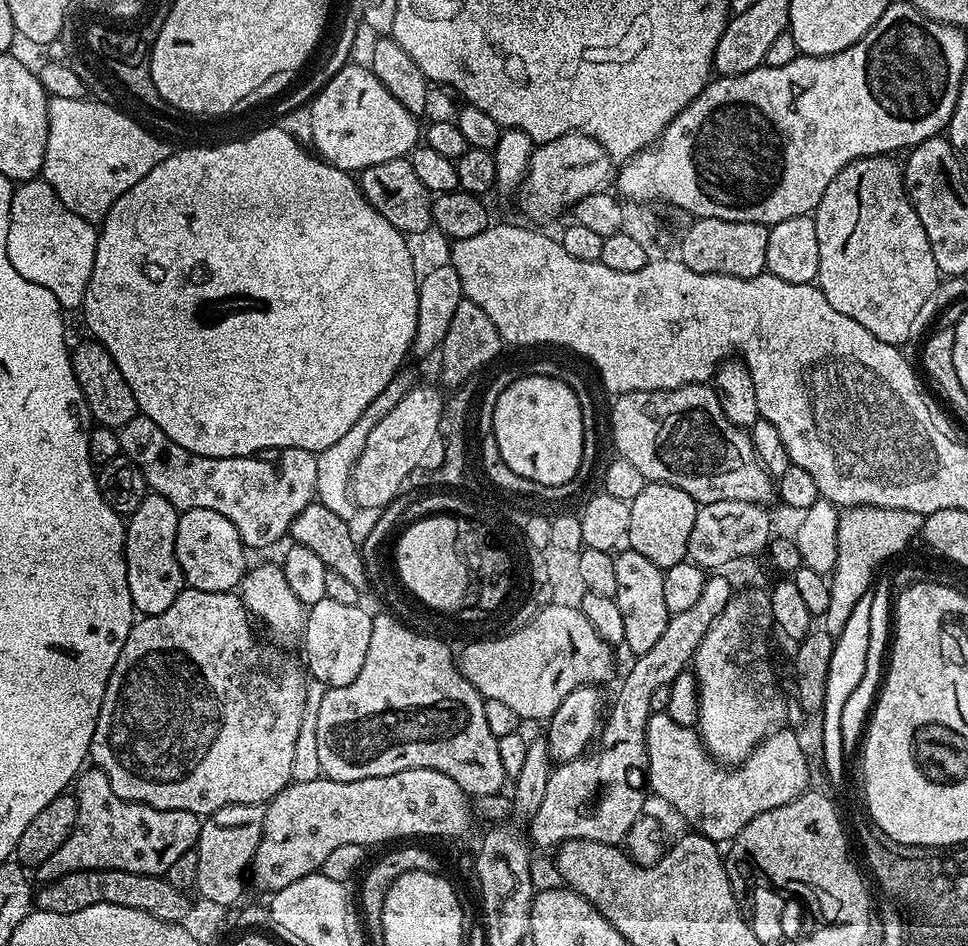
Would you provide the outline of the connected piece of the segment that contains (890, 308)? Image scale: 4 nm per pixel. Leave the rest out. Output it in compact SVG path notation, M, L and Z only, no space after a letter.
M888 154L855 160L826 186L826 194L822 194L814 213L820 259L816 280L820 292L826 294L826 302L838 314L854 318L854 322L866 326L882 342L904 346L942 277L934 262L934 250L930 250L930 238L926 238L926 230L922 230L922 222L908 197L901 165L892 160L895 159Z

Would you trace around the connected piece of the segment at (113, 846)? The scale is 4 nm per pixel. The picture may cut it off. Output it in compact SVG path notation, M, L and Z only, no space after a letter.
M95 766L85 767L76 777L74 795L78 806L74 830L70 838L35 869L37 881L57 880L60 876L79 872L81 868L109 868L164 876L182 854L195 849L200 837L201 817L193 812L158 810L149 804L133 804L118 798L106 774Z

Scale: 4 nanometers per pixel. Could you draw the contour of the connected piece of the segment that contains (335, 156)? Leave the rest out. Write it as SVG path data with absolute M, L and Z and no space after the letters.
M355 62L345 64L342 70L338 70L338 74L330 78L330 82L326 82L324 89L310 101L307 112L308 128L312 131L311 147L315 155L349 174L359 174L366 167L407 157L417 147L422 136L421 125L416 125L419 124L417 117L410 110L406 110L406 106L402 106L402 102L398 102L394 94L386 90L386 86L382 86L380 79L372 73L371 67L364 65L363 68Z

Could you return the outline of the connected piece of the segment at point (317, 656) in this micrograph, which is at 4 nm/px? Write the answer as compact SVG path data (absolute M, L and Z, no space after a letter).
M327 598L311 605L306 613L302 647L307 675L324 683L327 689L354 682L354 678L358 678L358 670L362 670L362 662L366 662L373 613L367 612L360 604L346 606Z

